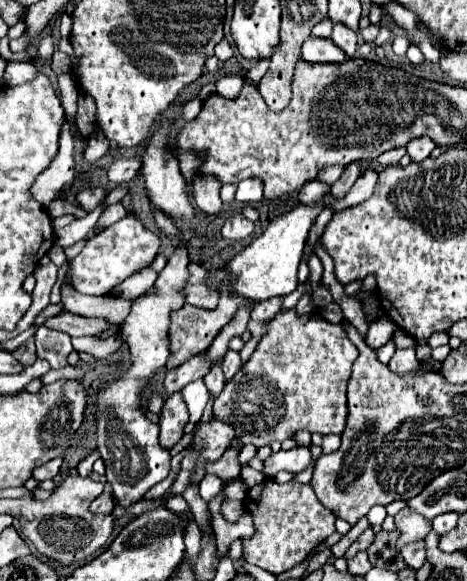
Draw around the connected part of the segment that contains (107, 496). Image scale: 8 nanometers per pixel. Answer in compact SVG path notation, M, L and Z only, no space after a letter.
M105 488L105 492L91 502L91 512L93 512L93 514L109 514L109 512L113 510L113 506L115 506L115 504L113 504L111 490Z

